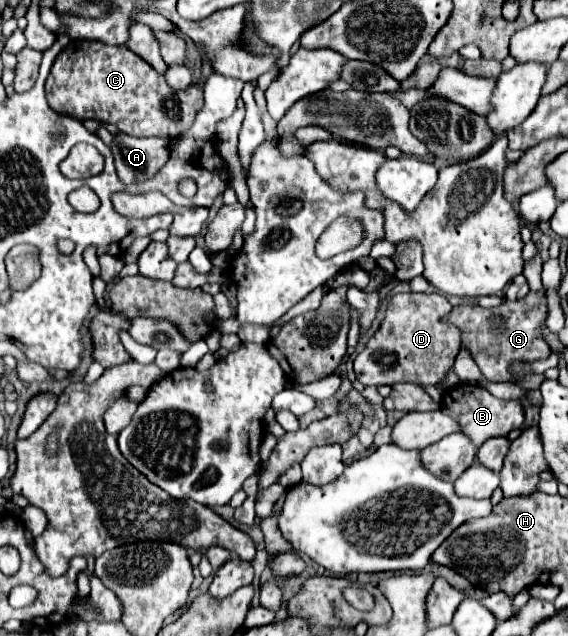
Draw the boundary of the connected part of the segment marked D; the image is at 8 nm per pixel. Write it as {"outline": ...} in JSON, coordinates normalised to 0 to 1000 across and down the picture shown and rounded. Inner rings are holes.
{"outline":[[[701,461],[690,464],[680,483],[680,495],[662,517],[662,524],[648,533],[641,552],[623,564],[623,586],[637,605],[697,605],[697,602],[732,602],[732,605],[768,605],[785,586],[796,580],[799,564],[810,552],[813,530],[810,517],[789,505],[796,489],[792,473],[775,461]]]}

